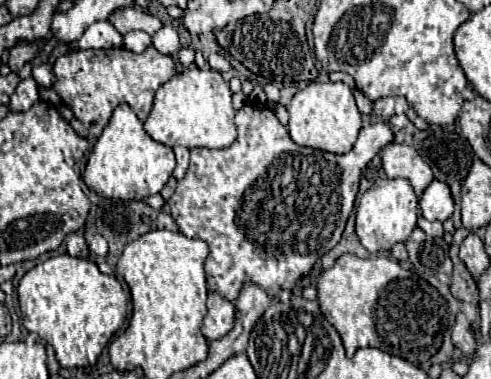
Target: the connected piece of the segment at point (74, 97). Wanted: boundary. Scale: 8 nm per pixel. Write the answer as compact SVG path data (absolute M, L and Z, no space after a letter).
M155 46L145 48L141 54L127 48L73 50L55 60L53 74L53 90L59 94L63 104L73 110L75 118L87 126L93 138L99 138L111 118L113 108L121 102L127 102L139 120L149 116L157 88L175 74L175 60L169 54L161 54Z

